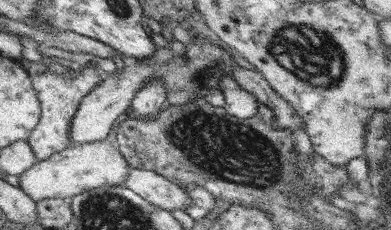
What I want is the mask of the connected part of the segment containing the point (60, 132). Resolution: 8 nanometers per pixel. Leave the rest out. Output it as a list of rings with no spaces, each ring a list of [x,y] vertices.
[[[94,62],[86,64],[75,77],[68,77],[68,75],[47,69],[33,78],[34,87],[43,105],[43,115],[28,141],[37,153],[38,162],[51,158],[55,153],[67,150],[74,145],[71,141],[72,120],[75,118],[83,99],[96,90],[96,87],[102,84],[103,79],[103,72]]]

